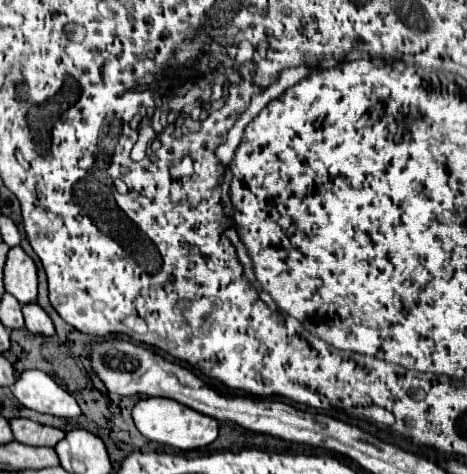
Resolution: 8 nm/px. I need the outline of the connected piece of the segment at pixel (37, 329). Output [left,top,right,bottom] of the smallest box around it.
[23,303,55,337]

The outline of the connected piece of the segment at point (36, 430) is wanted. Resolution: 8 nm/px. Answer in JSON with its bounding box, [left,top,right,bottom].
[9,419,65,447]

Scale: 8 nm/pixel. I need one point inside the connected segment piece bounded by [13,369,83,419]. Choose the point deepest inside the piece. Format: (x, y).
(36, 390)

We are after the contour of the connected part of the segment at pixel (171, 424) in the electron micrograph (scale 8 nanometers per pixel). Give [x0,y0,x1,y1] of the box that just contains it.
[133,397,219,451]

